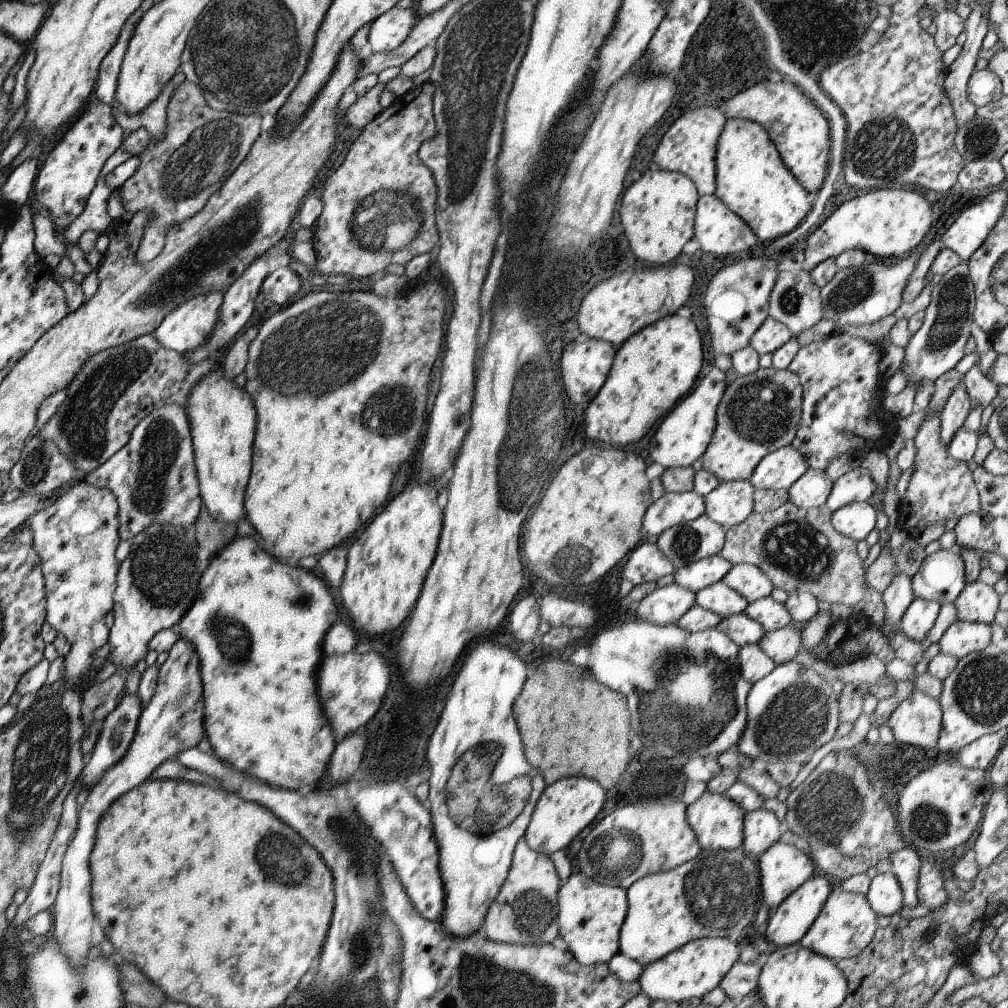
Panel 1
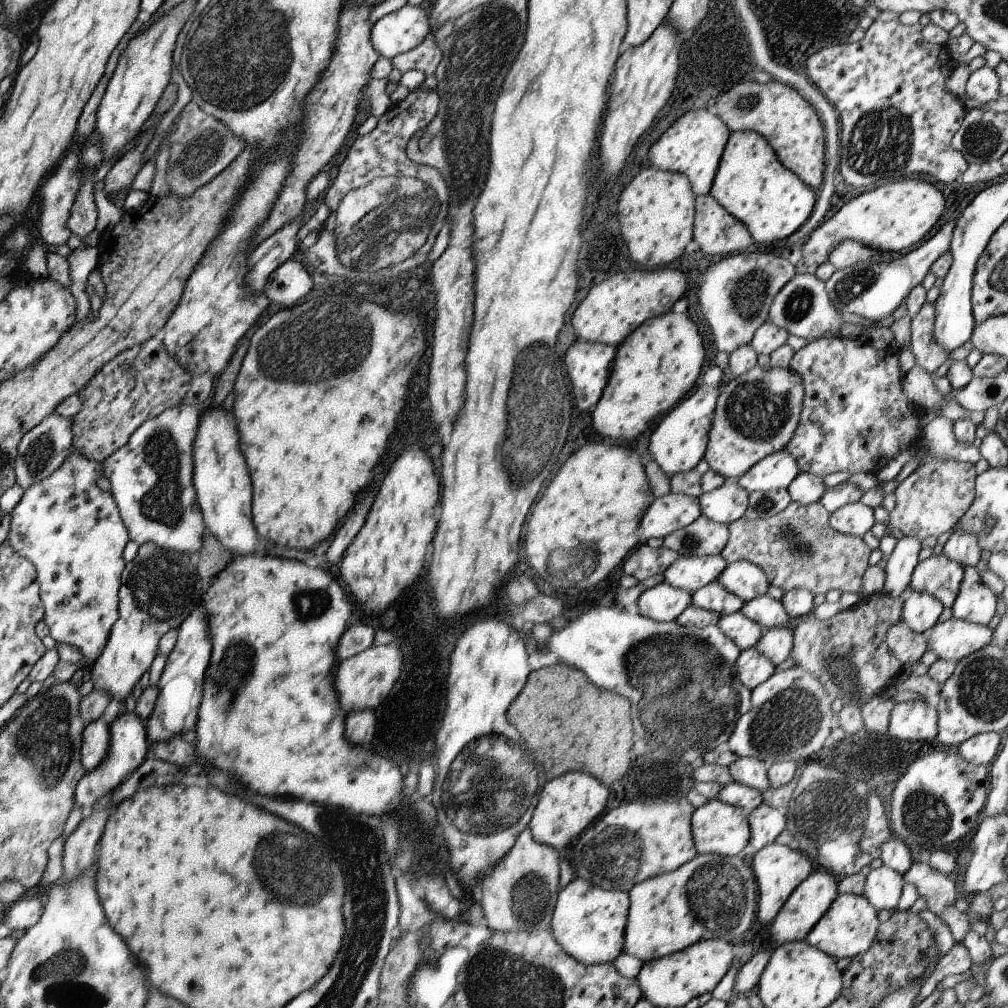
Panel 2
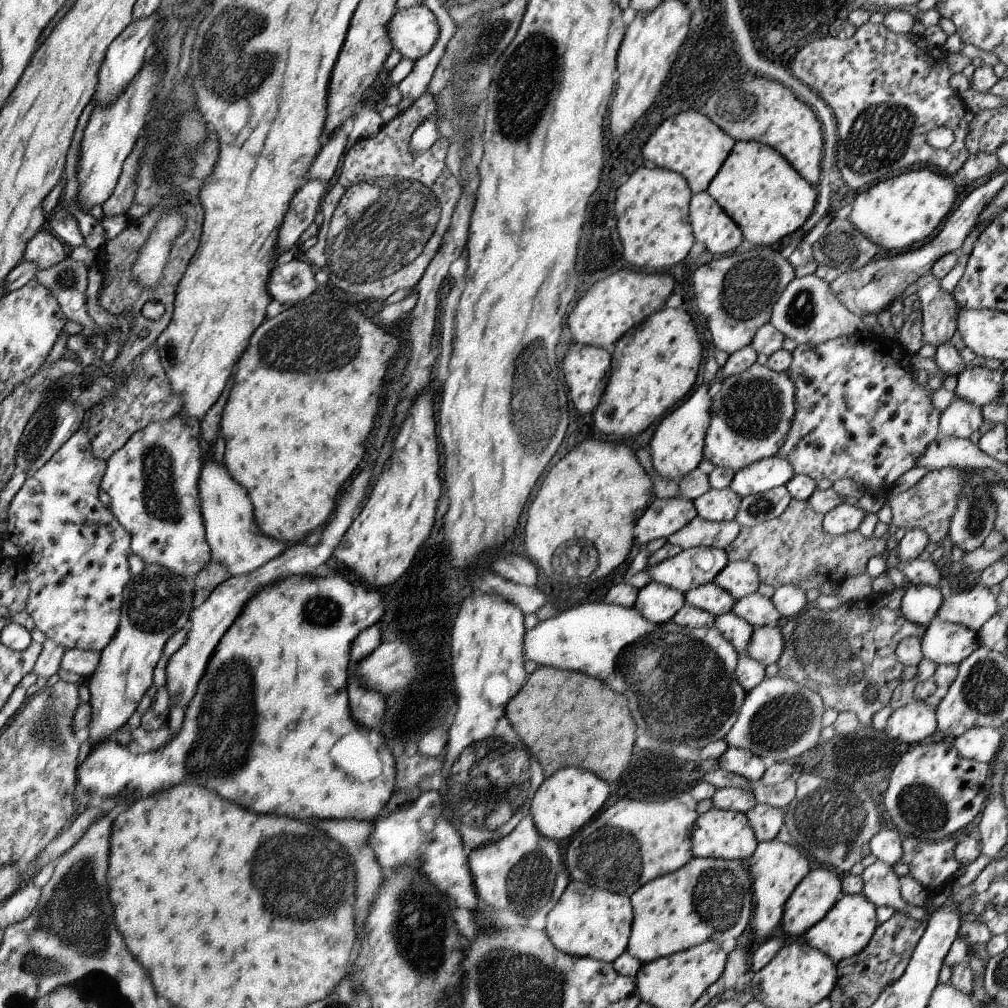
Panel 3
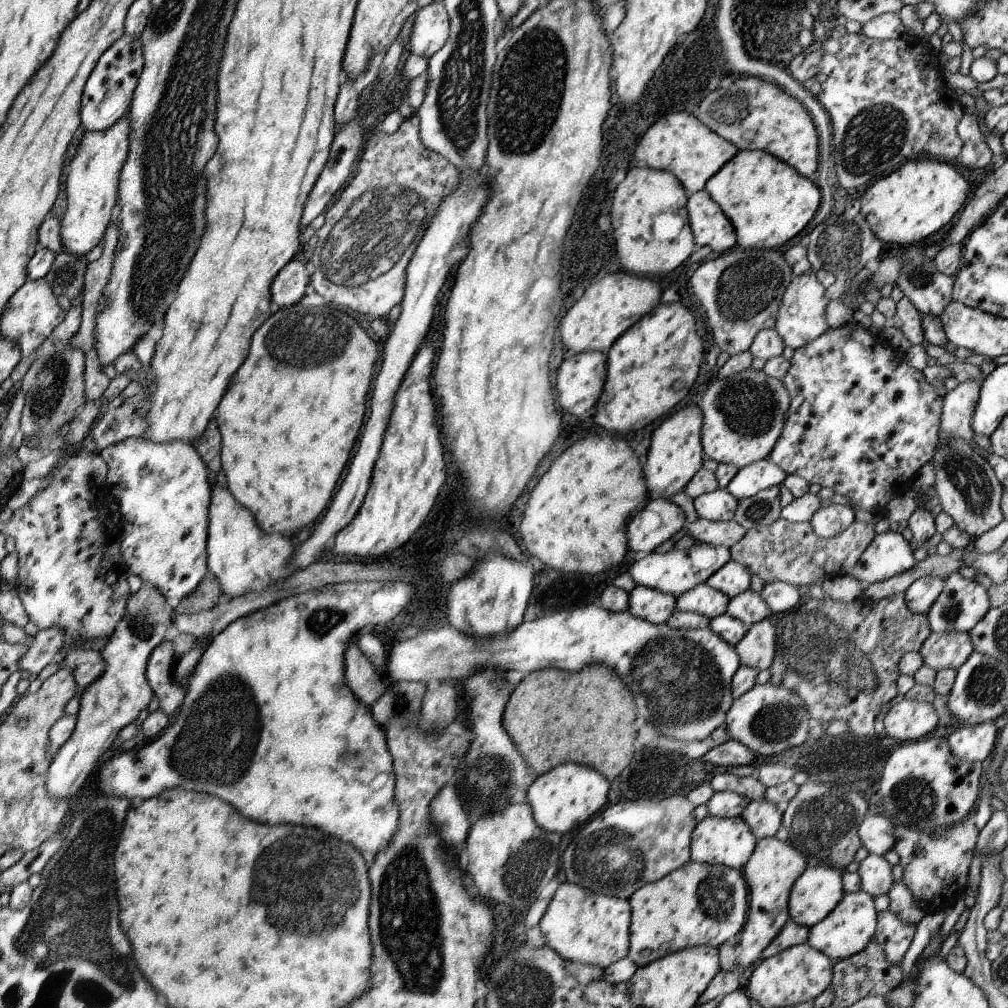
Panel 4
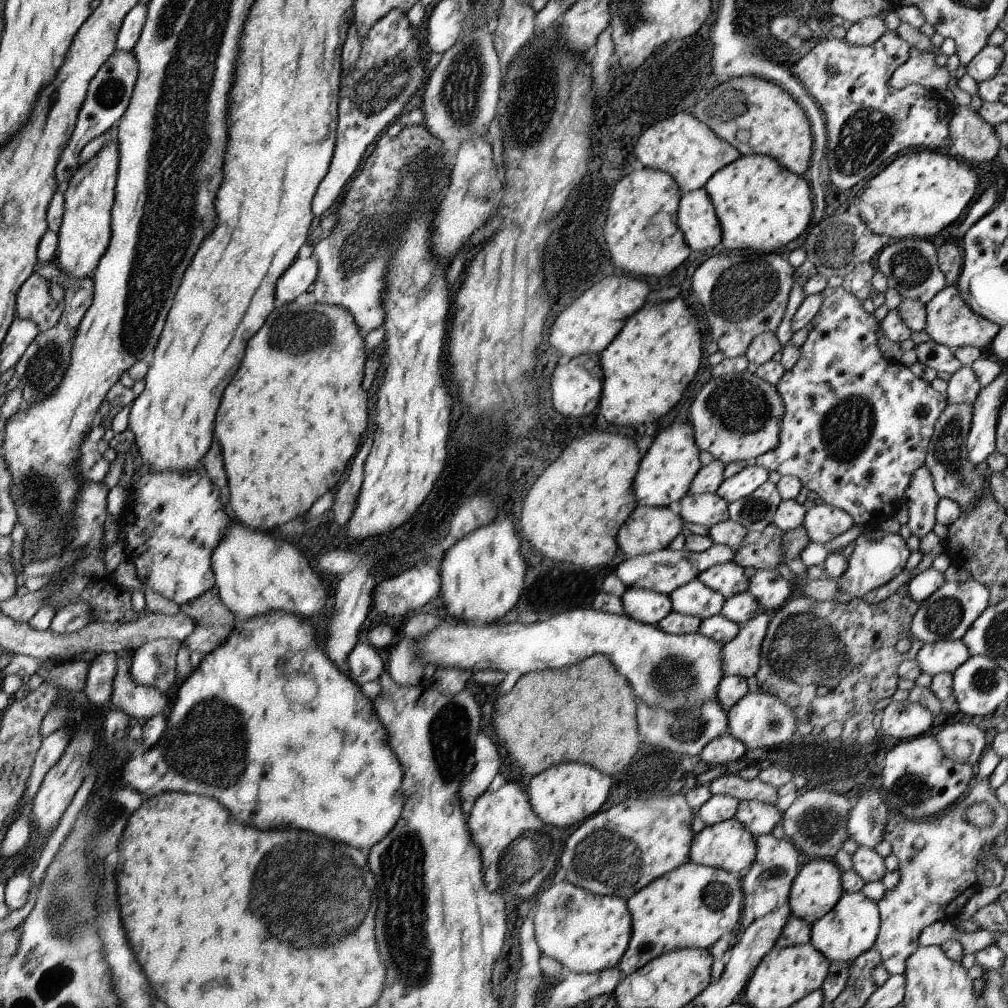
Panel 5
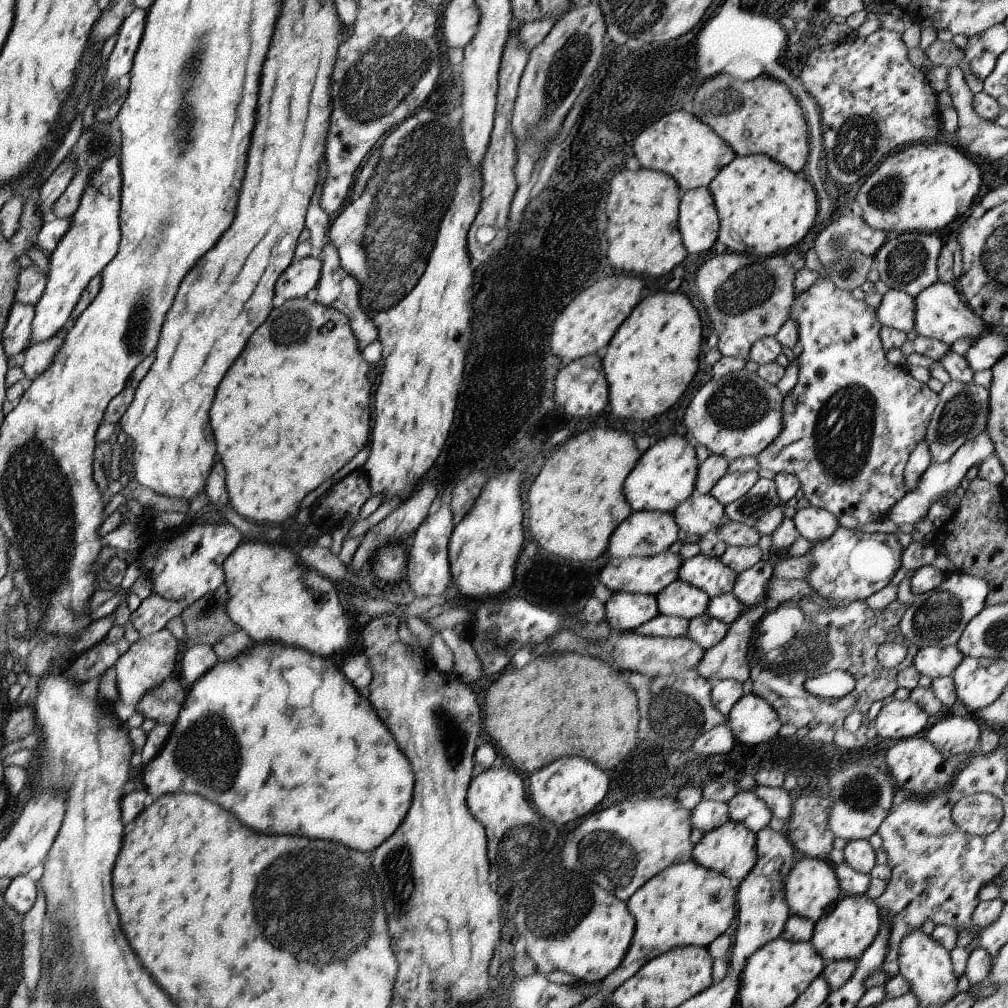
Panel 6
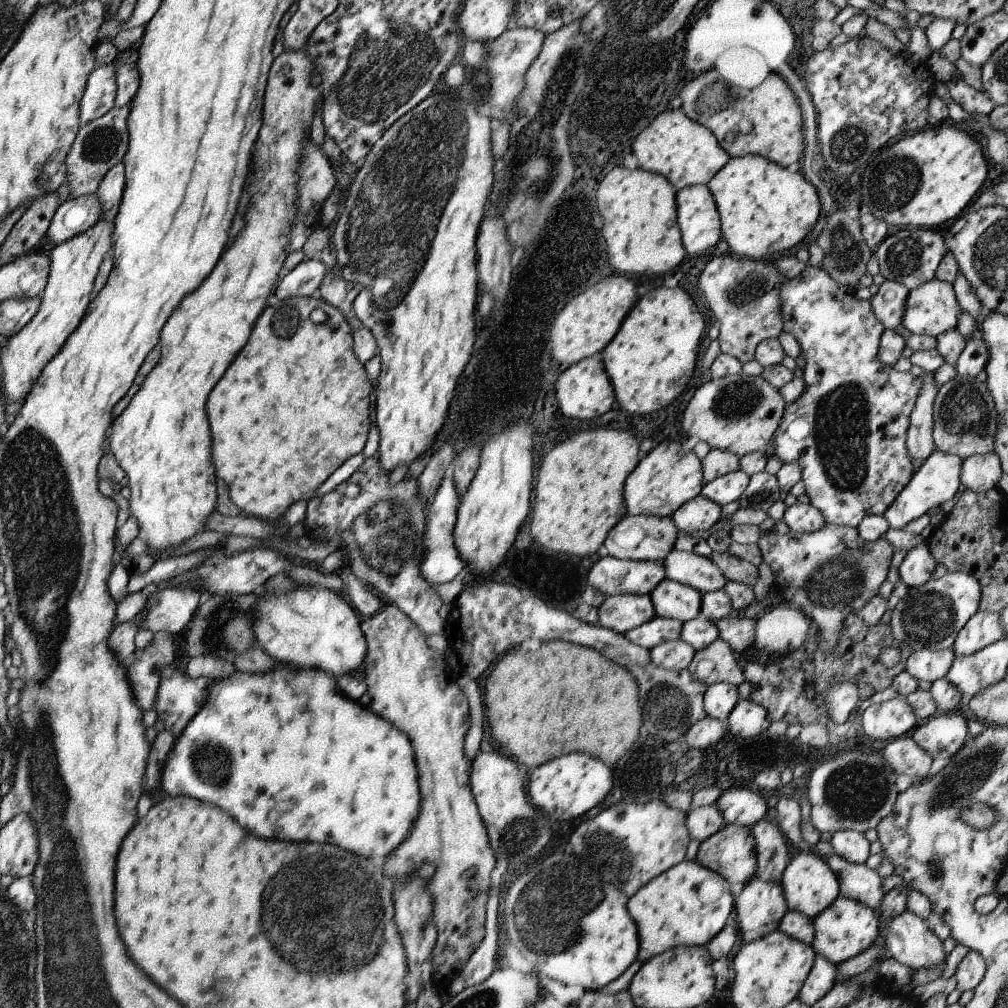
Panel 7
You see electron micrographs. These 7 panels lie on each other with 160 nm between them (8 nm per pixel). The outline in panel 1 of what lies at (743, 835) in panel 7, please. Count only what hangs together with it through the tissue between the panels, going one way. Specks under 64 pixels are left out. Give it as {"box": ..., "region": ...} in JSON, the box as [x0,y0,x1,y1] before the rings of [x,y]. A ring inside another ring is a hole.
{"box":[686,790,745,851],"region":[[[708,790],[687,806],[686,814],[689,825],[694,829],[698,844],[702,850],[731,851],[742,845],[743,820],[745,810],[730,800],[726,795],[713,793]]]}

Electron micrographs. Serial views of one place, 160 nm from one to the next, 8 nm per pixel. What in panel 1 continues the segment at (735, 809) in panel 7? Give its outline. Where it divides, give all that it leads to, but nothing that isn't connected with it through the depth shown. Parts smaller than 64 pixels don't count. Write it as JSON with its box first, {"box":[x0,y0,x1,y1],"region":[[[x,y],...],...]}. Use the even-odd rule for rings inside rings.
{"box":[742,808,783,859],"region":[[[764,808],[745,813],[742,841],[745,853],[757,859],[780,840],[783,829],[778,817]]]}

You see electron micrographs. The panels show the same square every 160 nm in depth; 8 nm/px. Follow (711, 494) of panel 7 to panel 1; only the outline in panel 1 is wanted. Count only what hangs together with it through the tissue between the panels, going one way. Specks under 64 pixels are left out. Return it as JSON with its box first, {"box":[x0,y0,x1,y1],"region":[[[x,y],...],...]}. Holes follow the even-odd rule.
{"box":[749,445,809,490],"region":[[[794,445],[768,453],[754,469],[749,481],[755,489],[789,490],[809,469],[809,464]]]}

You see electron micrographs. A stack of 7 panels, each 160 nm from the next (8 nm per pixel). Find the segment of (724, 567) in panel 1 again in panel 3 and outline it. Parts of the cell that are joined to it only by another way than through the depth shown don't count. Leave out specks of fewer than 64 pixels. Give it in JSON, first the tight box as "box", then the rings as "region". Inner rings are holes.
{"box":[647,547,729,593],"region":[[[694,547],[650,567],[647,572],[661,585],[687,593],[693,588],[712,583],[729,563],[725,549]]]}

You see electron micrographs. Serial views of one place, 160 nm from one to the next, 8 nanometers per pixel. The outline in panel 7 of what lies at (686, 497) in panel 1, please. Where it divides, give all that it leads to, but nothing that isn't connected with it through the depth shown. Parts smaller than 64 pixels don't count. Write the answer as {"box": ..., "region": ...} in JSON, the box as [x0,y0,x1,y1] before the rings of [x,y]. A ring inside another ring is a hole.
{"box":[601,514,679,561],"region":[[[626,514],[608,534],[601,554],[628,561],[660,561],[674,549],[679,532],[671,517]]]}

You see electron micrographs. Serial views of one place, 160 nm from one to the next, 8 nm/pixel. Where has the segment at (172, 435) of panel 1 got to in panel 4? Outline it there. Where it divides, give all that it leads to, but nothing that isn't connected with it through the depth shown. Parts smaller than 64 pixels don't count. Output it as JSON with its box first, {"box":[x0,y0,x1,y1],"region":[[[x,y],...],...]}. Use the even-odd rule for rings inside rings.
{"box":[100,437,212,608],"region":[[[144,437],[128,438],[127,441],[118,442],[116,445],[108,446],[103,449],[100,454],[103,459],[107,460],[108,466],[111,467],[111,472],[108,474],[108,486],[112,488],[111,497],[118,505],[118,516],[122,521],[122,552],[124,559],[130,565],[130,575],[140,576],[143,582],[150,582],[156,586],[156,590],[163,594],[167,599],[168,606],[175,608],[180,601],[194,593],[196,589],[202,584],[205,577],[207,577],[207,542],[210,538],[210,512],[212,502],[210,502],[210,482],[208,482],[208,468],[207,464],[202,462],[202,456],[198,456],[199,452],[195,450],[192,443],[189,442],[166,442],[155,443]]]}

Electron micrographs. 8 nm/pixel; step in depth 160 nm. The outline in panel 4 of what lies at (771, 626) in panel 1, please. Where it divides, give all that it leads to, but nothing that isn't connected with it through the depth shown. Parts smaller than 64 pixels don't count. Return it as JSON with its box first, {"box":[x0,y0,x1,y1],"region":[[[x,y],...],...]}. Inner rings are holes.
{"box":[726,589,775,628],"region":[[[751,589],[730,599],[726,614],[740,620],[747,628],[766,618],[775,618],[774,614],[768,610],[768,604],[762,600],[762,596]]]}

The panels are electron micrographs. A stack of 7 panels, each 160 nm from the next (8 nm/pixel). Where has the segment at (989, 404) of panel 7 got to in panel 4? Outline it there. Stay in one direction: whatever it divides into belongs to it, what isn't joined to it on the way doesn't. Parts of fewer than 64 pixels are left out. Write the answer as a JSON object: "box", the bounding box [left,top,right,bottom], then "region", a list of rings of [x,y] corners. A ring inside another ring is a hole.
{"box":[932,438,1005,540],"region":[[[954,438],[938,444],[932,464],[936,471],[934,492],[940,500],[940,508],[961,531],[970,535],[971,540],[989,532],[1005,520],[1000,506],[1003,487],[992,466],[983,455],[974,453],[970,443]]]}

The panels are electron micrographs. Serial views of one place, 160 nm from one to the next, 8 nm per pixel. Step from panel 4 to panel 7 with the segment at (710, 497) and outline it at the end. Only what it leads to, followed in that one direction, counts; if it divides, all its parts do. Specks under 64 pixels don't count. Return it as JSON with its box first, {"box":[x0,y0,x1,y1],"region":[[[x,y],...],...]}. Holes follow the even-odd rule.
{"box":[671,494,722,534],"region":[[[700,494],[680,506],[671,518],[679,531],[692,534],[696,531],[713,530],[721,513],[722,508],[716,502]]]}

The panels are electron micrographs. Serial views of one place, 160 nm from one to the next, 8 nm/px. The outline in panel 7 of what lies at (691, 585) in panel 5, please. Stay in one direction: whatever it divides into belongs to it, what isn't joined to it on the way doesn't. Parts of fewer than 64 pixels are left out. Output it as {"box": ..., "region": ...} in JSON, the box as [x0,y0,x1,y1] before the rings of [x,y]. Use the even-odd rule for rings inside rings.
{"box":[649,580,702,623],"region":[[[662,580],[649,595],[656,617],[684,623],[699,617],[702,594],[674,580]]]}

